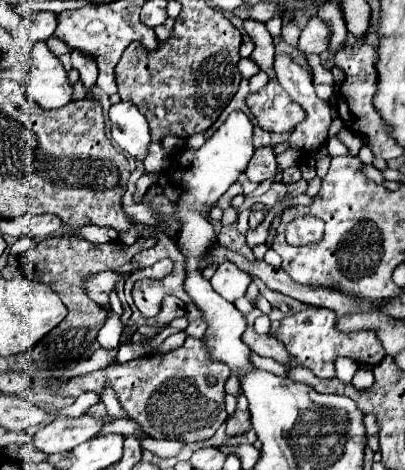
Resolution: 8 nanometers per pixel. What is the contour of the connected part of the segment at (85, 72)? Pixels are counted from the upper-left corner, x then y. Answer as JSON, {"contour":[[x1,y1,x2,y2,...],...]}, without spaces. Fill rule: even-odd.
{"contour":[[79,52,71,54,71,60,73,60,73,68,77,68,77,70,79,70,81,80,85,82,87,96,91,96,91,88,95,86,97,76,99,76,99,68,97,68,95,60,91,60,89,56,83,56,83,54,79,54],[75,64,77,64,77,66,75,66]]}

